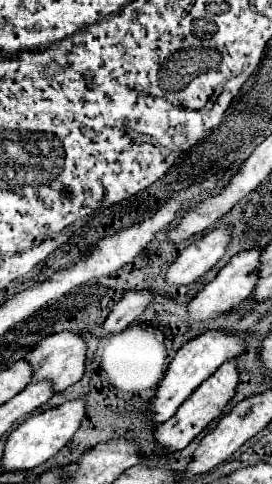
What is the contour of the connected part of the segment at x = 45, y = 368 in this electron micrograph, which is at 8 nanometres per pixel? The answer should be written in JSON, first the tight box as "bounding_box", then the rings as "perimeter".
{"bounding_box":[25,332,85,394],"perimeter":[[[59,332],[43,338],[25,356],[33,370],[33,380],[49,380],[55,394],[81,380],[85,370],[85,340],[75,332]]]}

